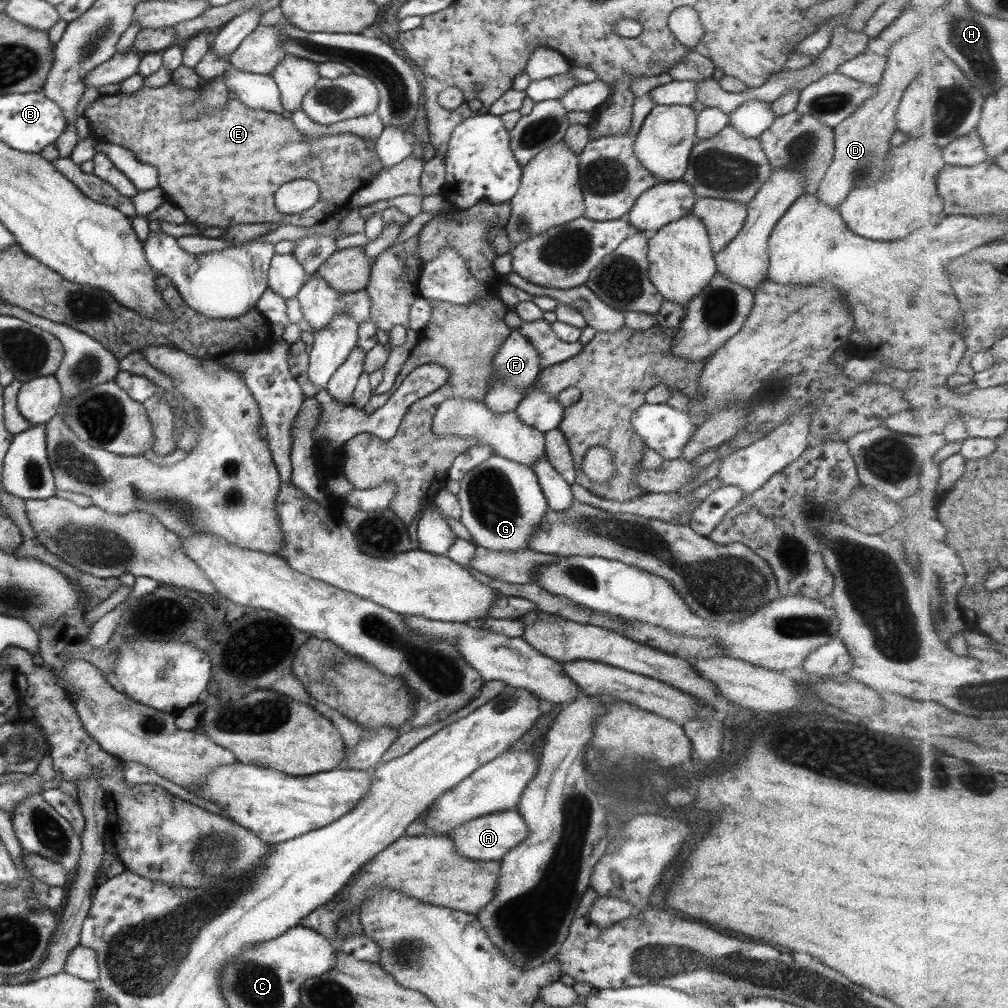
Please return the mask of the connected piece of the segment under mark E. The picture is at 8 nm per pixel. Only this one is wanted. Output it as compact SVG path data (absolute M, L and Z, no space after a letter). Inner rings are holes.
M171 82L166 83L159 87L149 87L142 85L137 91L133 93L117 93L116 95L99 95L89 106L86 106L82 112L82 118L87 120L89 124L90 134L95 138L101 138L103 141L114 144L116 146L121 146L131 151L135 158L141 162L141 164L148 164L155 168L158 172L157 187L164 192L167 202L171 203L173 206L177 207L187 219L189 223L194 223L197 229L203 228L213 228L219 227L227 229L231 226L237 224L261 224L265 222L273 222L279 225L291 224L303 228L310 228L311 226L323 222L324 219L332 218L333 215L348 204L350 196L361 187L365 186L376 174L379 169L382 168L379 159L375 156L374 151L374 140L368 138L365 140L360 136L355 136L354 134L331 134L329 136L316 136L315 138L309 138L308 136L302 136L300 132L295 130L293 123L290 119L285 119L282 115L267 112L263 109L252 109L245 106L239 99L238 96L229 90L225 90L225 95L223 96L226 101L216 109L201 108L201 111L193 119L184 119L182 116L182 110L186 104L194 102L197 99L203 99L203 90L201 87L195 89L183 88L182 86L177 86ZM289 180L307 180L312 181L316 187L316 199L311 208L304 210L303 213L297 214L281 214L277 212L277 209L273 204L273 194L277 190L277 186L281 186L283 182L289 182Z

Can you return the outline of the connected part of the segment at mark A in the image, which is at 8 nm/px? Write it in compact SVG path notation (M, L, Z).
M511 809L465 822L451 830L447 837L459 856L464 856L467 860L493 861L499 860L512 846L519 844L526 835L526 828L521 816Z

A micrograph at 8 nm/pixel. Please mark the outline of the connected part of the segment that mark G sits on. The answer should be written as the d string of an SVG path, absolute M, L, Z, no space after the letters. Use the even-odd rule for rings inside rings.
M495 454L465 473L459 484L458 521L466 528L473 544L487 551L524 550L549 509L532 468Z

